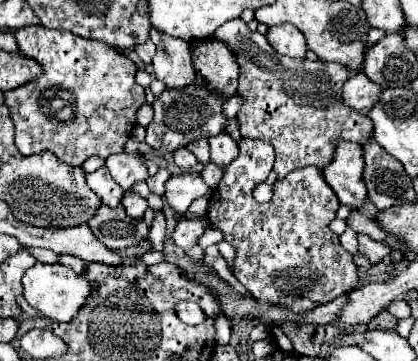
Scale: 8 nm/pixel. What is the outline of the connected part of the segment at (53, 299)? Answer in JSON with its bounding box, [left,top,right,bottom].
[22,262,92,322]

